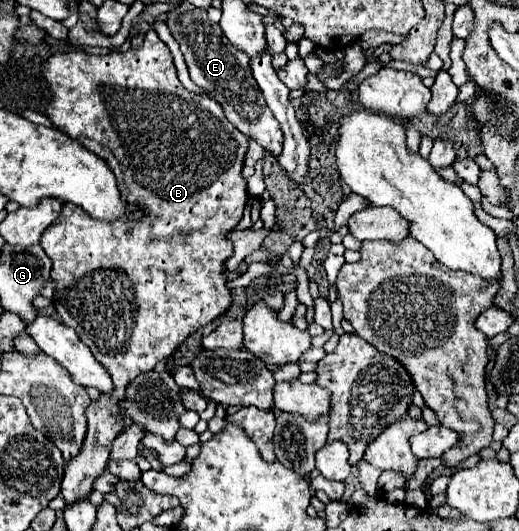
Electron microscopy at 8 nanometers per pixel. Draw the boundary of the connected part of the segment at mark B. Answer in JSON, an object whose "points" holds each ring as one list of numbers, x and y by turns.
{"points":[[154,29,146,33,140,49,130,49,128,53,52,55,44,65,44,75,54,93,50,107,46,107,46,115,70,137,88,135,100,141,108,139,106,147,112,149,124,167,124,179,118,185,122,197,140,205,146,213,140,223,128,223,126,219,108,223,90,219,82,207,66,203,58,221,44,231,40,241,42,249,52,259,52,279,58,283,54,293,58,315,68,327,76,329,78,337,90,347,94,357,110,371,116,385,112,397,102,395,98,407,88,407,84,447,76,459,66,463,62,497,66,499,66,505,70,505,88,499,96,477,106,469,112,441,124,425,116,401,124,397,126,383,136,375,154,369,158,361,170,357,190,333,212,323,232,303,230,289,224,285,224,259,232,253,232,243,226,239,226,233,230,233,242,219,248,201,246,181,242,177,248,139,226,119,222,107,214,99,182,87,172,53]]}

